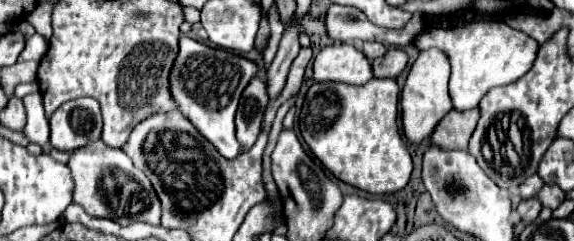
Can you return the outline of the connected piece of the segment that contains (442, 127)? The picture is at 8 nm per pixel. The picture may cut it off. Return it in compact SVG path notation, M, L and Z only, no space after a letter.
M451 109L431 133L431 143L439 145L445 151L467 149L469 137L473 135L477 121L479 121L479 109L469 109L469 111Z

